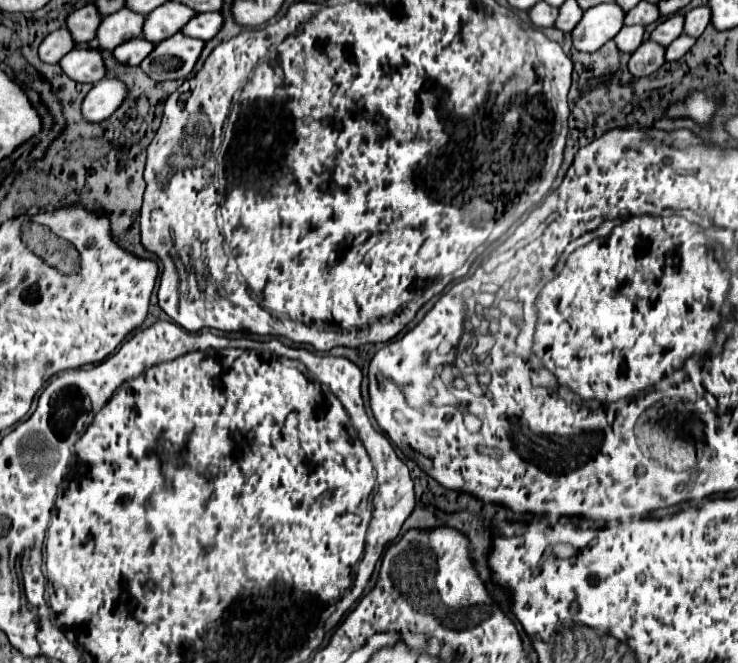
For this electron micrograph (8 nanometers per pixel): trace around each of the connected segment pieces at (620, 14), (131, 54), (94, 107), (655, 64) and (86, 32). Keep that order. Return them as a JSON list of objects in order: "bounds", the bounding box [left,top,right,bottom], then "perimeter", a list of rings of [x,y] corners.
[{"bounds":[572,3,626,53],"perimeter":[[[602,3],[584,11],[580,25],[576,25],[576,31],[572,31],[574,47],[586,53],[600,49],[606,41],[618,35],[618,31],[624,27],[624,17],[626,11],[616,3]]]},{"bounds":[114,37,156,65],"perimeter":[[[136,37],[132,41],[126,41],[122,45],[118,45],[114,49],[114,55],[120,63],[126,63],[126,65],[140,65],[144,61],[144,57],[148,57],[152,53],[156,45],[142,39],[142,37]]]},{"bounds":[82,79,128,121],"perimeter":[[[104,79],[96,83],[82,103],[84,119],[104,121],[108,119],[128,97],[128,87],[118,79]]]},{"bounds":[630,39,666,77],"perimeter":[[[648,39],[644,41],[630,57],[630,73],[634,77],[646,77],[650,73],[654,73],[656,69],[660,69],[664,65],[664,55],[666,55],[666,47]]]},{"bounds":[66,5,104,43],"perimeter":[[[86,5],[78,11],[74,11],[68,17],[66,25],[68,25],[68,29],[72,29],[72,37],[76,43],[90,43],[96,39],[96,31],[98,31],[102,19],[104,17],[100,15],[96,5]]]}]

